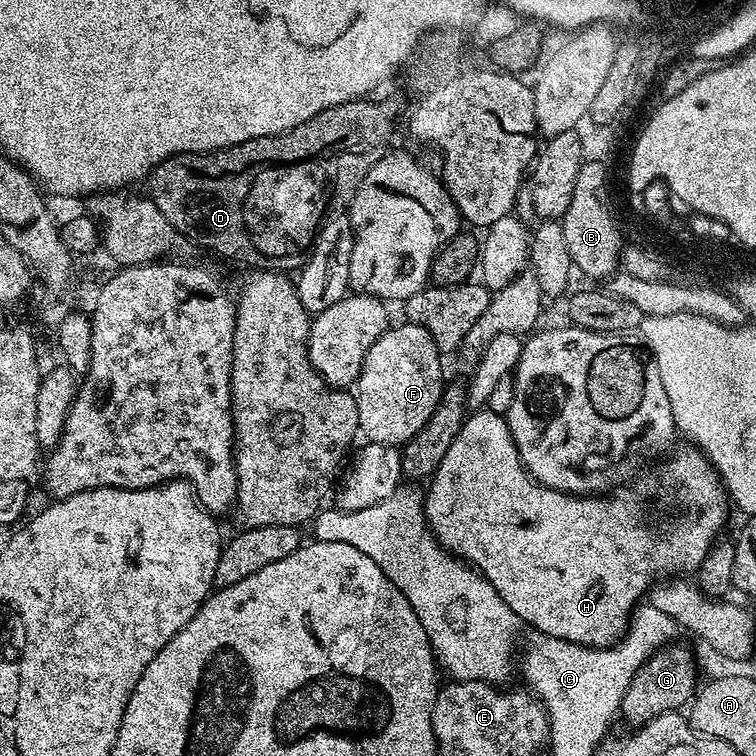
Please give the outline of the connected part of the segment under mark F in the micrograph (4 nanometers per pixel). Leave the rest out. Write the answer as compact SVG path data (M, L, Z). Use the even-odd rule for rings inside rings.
M400 324L385 331L367 351L354 385L361 437L366 442L397 448L430 420L444 387L442 358L429 332L416 324Z

